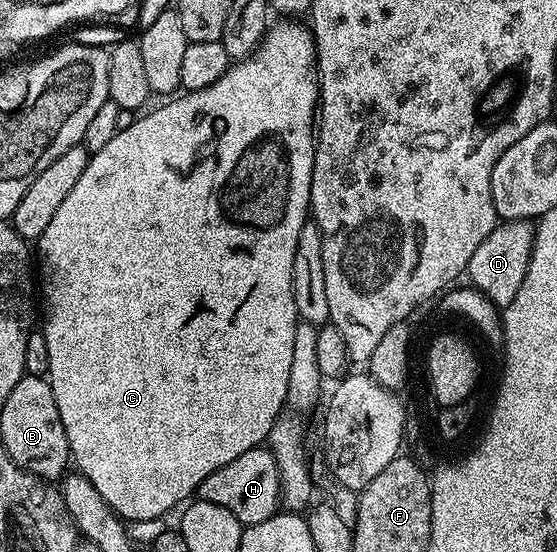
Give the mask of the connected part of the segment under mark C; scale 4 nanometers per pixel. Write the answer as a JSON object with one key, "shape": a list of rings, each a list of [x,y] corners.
{"shape":[[[277,20],[265,31],[265,38],[258,46],[257,51],[247,58],[234,61],[215,80],[215,84],[207,84],[202,90],[190,90],[180,96],[168,99],[166,106],[157,106],[150,114],[142,113],[131,128],[123,128],[117,131],[117,135],[108,142],[99,152],[92,155],[83,168],[83,176],[71,188],[67,200],[59,207],[59,212],[47,224],[47,232],[43,232],[41,238],[36,239],[35,254],[41,257],[41,270],[39,266],[39,290],[45,293],[45,327],[43,333],[47,340],[47,360],[49,361],[49,373],[47,375],[51,384],[51,392],[55,392],[55,404],[59,408],[59,420],[63,420],[63,428],[67,432],[69,452],[76,469],[98,489],[100,496],[107,505],[125,519],[128,523],[137,521],[149,521],[156,518],[165,518],[168,510],[176,511],[186,500],[196,495],[199,484],[211,476],[223,464],[231,464],[238,456],[243,456],[251,448],[262,445],[268,439],[273,425],[281,417],[285,410],[287,400],[287,388],[291,380],[291,352],[295,352],[295,328],[298,324],[297,309],[295,308],[295,292],[293,291],[293,265],[295,264],[295,244],[299,240],[299,232],[307,224],[311,214],[309,193],[311,192],[311,172],[313,171],[313,148],[315,145],[315,119],[319,114],[319,99],[321,89],[317,83],[317,49],[313,43],[313,31],[308,25],[300,26],[297,20]]]}

